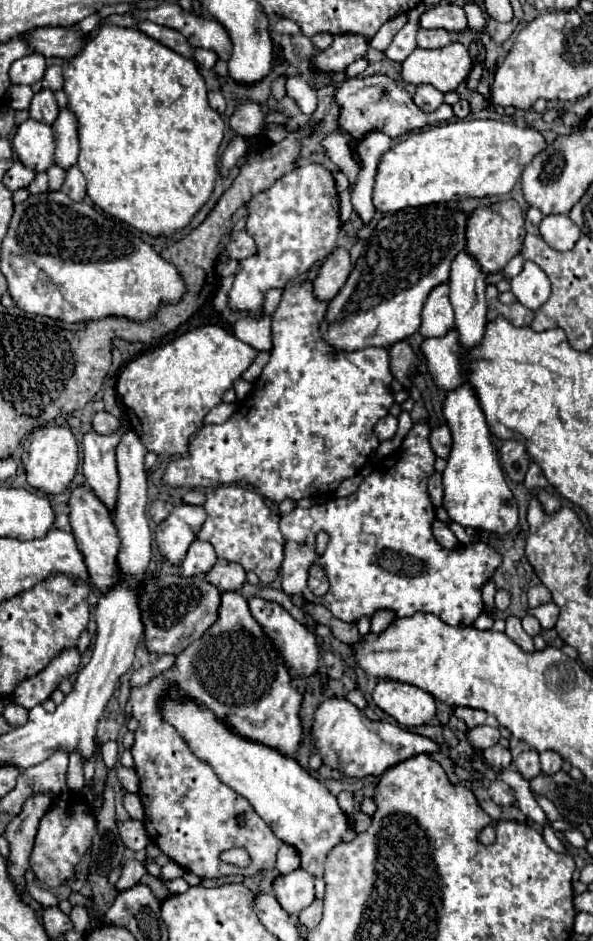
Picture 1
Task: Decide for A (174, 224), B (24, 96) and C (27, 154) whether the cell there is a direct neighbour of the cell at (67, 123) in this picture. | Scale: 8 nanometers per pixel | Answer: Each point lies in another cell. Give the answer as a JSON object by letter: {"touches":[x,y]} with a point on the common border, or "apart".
{"A":{"touches":[77,132]},"B":"apart","C":{"touches":[54,143]}}

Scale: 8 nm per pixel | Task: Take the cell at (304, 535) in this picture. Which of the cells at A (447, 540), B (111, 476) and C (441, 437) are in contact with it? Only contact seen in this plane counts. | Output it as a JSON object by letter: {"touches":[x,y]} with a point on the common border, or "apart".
{"A":{"touches":[437,540]},"B":"apart","C":{"touches":[430,445]}}

